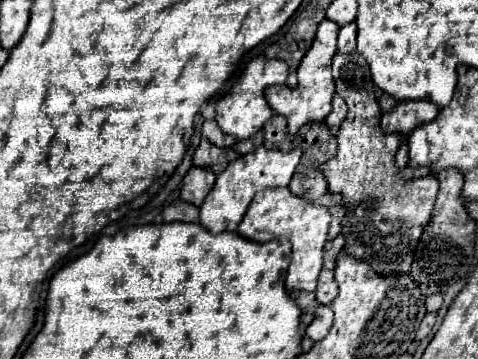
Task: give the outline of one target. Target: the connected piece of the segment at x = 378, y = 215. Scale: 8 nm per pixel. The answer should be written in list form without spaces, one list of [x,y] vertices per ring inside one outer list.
[[[358,52],[350,54],[336,54],[332,60],[332,76],[336,82],[336,94],[344,98],[348,106],[346,120],[340,126],[340,132],[336,136],[338,140],[338,152],[334,158],[324,162],[320,166],[322,174],[328,182],[328,192],[340,194],[344,200],[344,218],[342,218],[342,234],[344,234],[344,252],[350,256],[356,256],[356,260],[366,260],[374,272],[380,276],[404,276],[410,272],[410,264],[414,258],[414,250],[418,246],[418,240],[422,236],[424,226],[430,220],[434,200],[438,194],[438,180],[434,176],[416,178],[410,182],[404,182],[394,166],[394,156],[400,146],[402,136],[400,134],[384,134],[380,130],[380,106],[374,96],[374,82],[370,76],[370,68]]]

